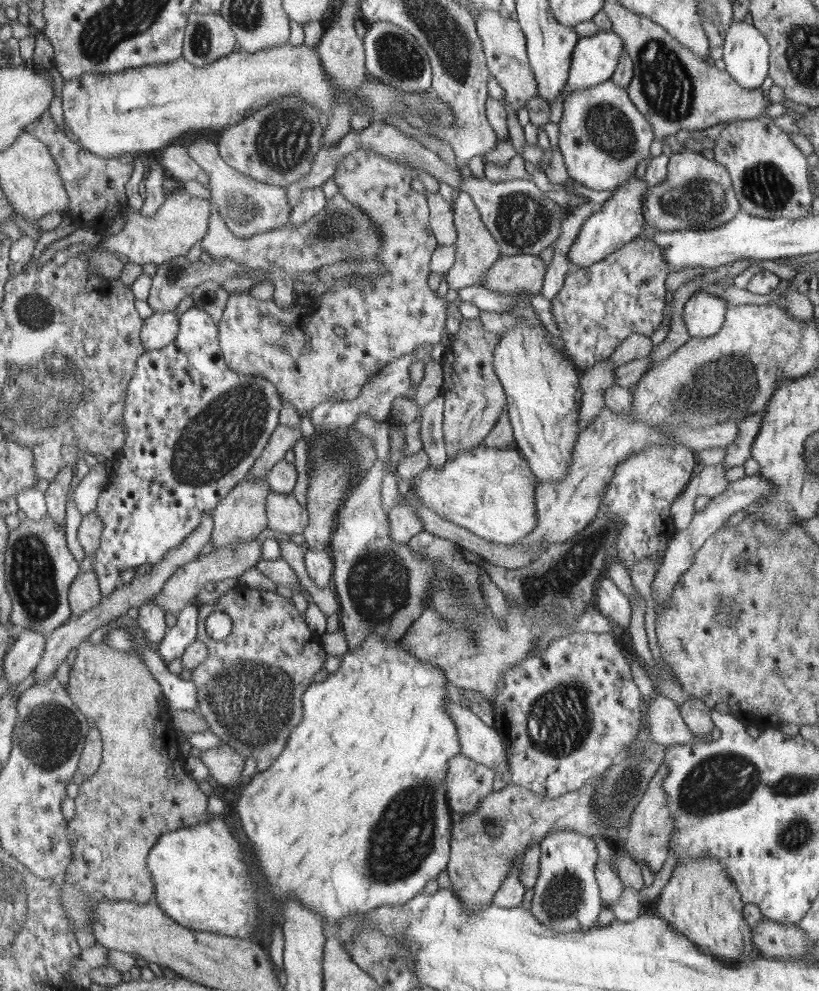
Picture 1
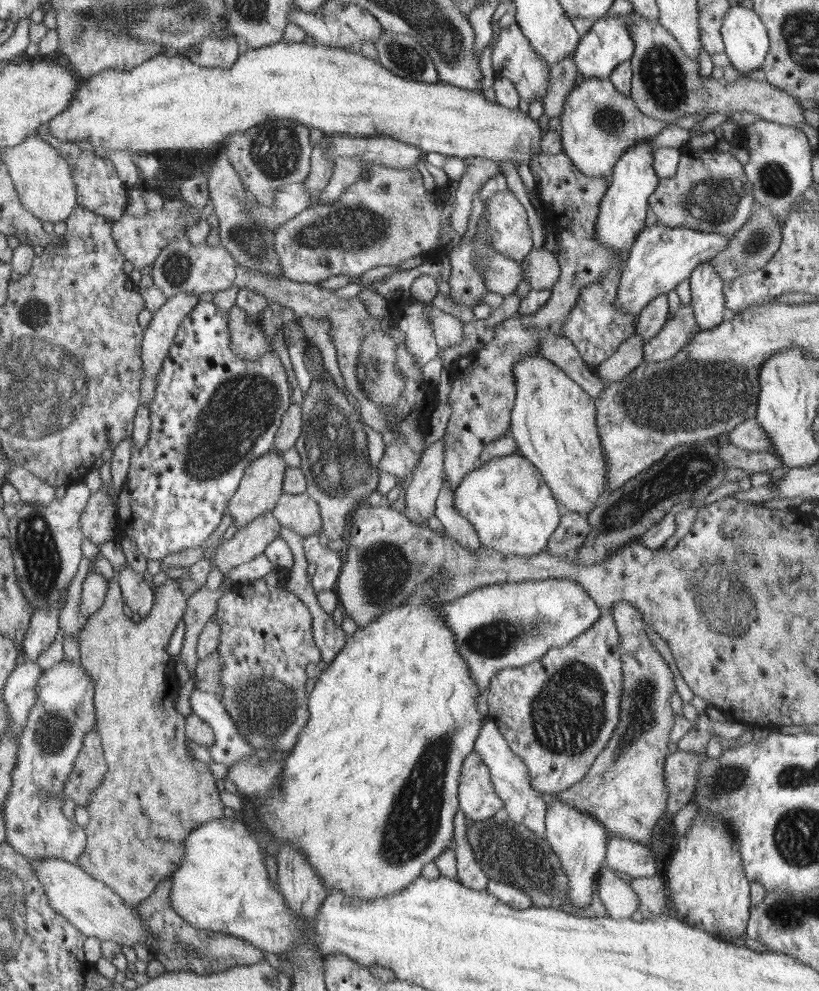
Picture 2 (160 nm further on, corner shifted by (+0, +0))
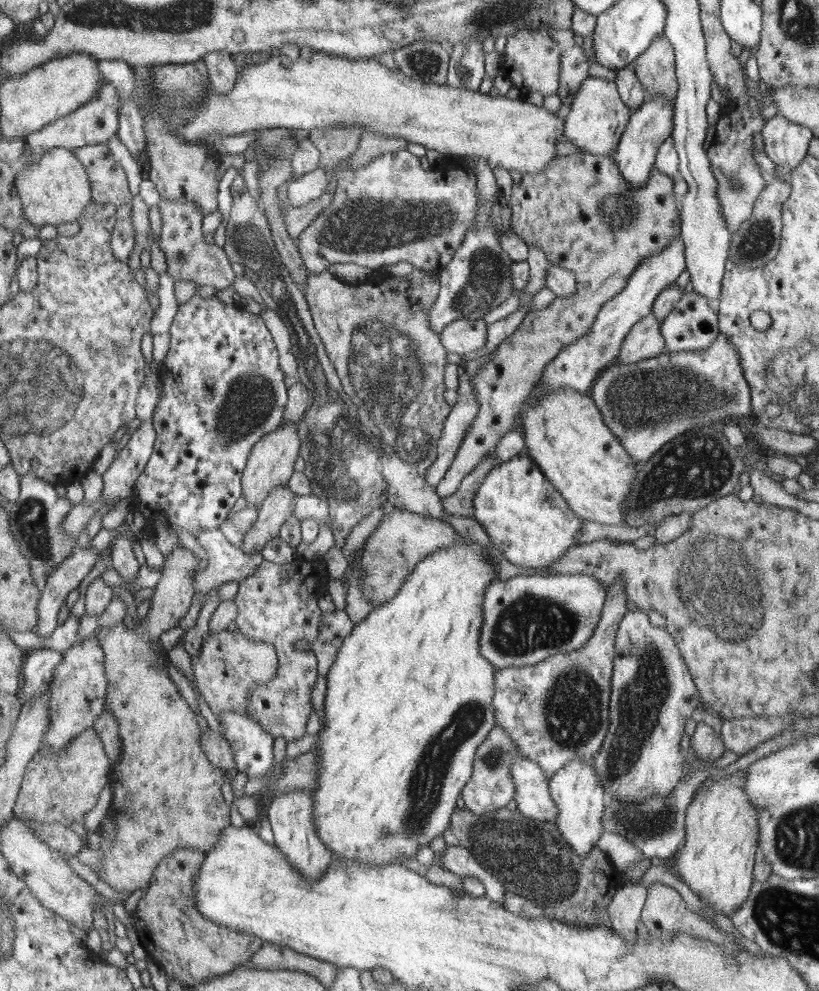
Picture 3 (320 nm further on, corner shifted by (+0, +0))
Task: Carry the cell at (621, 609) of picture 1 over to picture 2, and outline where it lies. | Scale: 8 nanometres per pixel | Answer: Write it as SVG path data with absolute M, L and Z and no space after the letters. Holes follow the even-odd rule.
M623 600L617 602L611 611L612 618L619 634L619 649L622 661L622 694L620 695L620 718L612 736L604 750L595 758L588 772L568 790L545 795L545 805L550 798L569 802L576 810L594 815L594 818L604 826L610 836L622 836L633 842L650 847L664 809L666 809L668 789L665 783L664 765L669 755L668 742L675 723L675 713L670 707L670 697L676 692L674 674L668 662L650 643L644 631L645 622L635 606Z

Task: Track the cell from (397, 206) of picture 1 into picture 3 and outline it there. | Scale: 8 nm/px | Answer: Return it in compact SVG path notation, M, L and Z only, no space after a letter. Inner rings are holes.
M483 319L455 320L444 327L440 342L448 352L456 352L460 356L478 352L488 342L487 324Z

